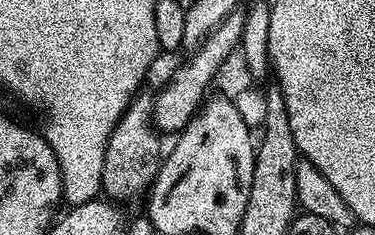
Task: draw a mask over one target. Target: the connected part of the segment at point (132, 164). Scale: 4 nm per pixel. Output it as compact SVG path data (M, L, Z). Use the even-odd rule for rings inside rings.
M140 93L131 100L125 113L117 121L113 133L105 149L105 161L101 165L102 194L116 204L124 205L130 199L146 196L150 192L151 184L155 181L155 174L159 172L161 151L159 155L160 132L156 131L151 122L153 113L153 99L149 94Z

